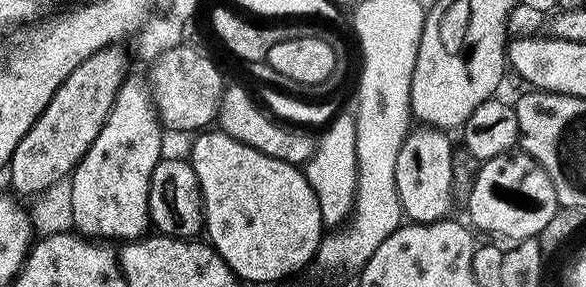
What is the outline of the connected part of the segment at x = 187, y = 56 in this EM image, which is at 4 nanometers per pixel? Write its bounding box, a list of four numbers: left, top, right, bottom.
[147,43,225,132]

